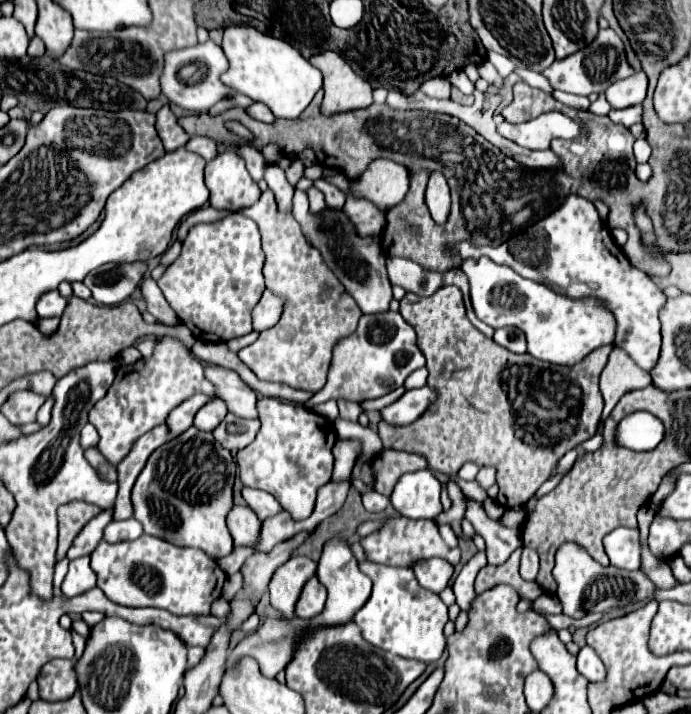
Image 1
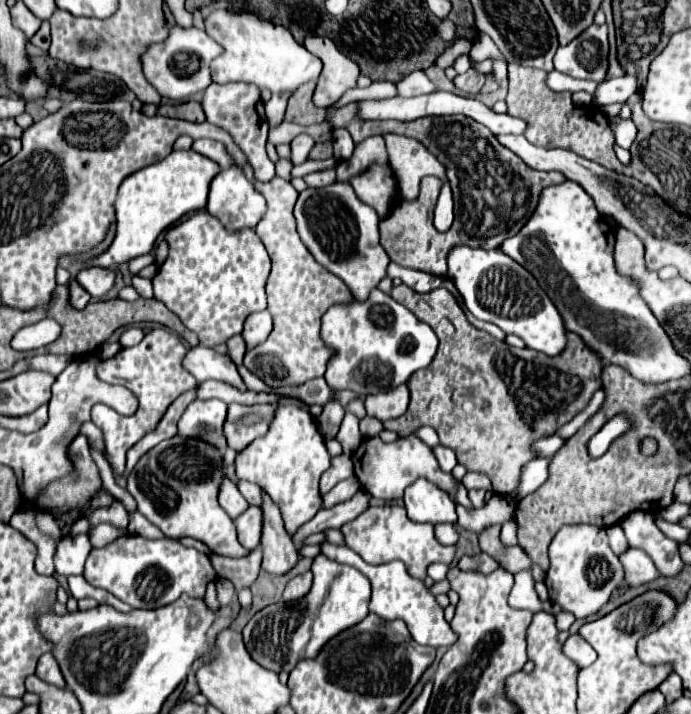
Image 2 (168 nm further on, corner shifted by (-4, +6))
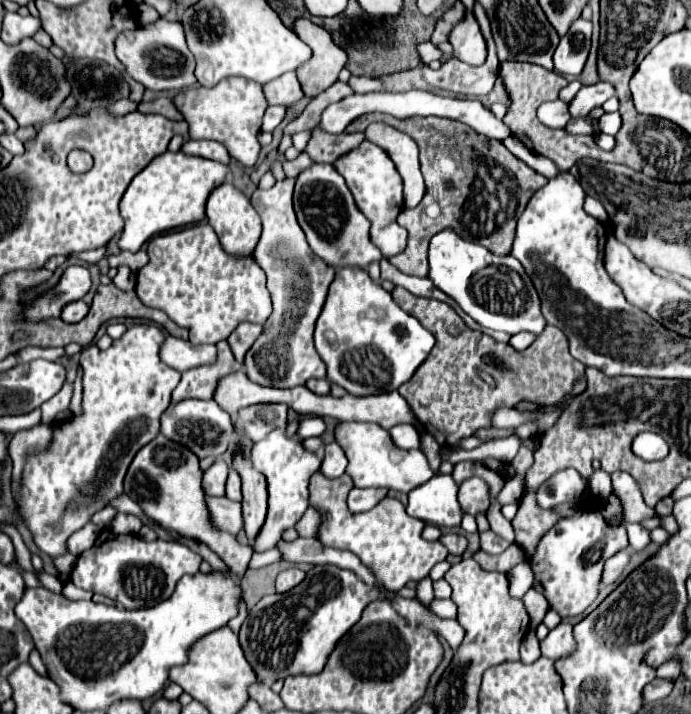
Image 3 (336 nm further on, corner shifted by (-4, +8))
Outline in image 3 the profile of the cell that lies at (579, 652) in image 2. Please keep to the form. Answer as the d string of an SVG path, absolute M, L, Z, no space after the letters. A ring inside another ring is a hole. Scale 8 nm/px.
M564 621L558 627L550 629L546 639L540 641L542 655L548 657L548 659L554 659L554 661L568 655L568 651L572 651L572 647L574 647L574 643L572 643L572 625L564 623Z

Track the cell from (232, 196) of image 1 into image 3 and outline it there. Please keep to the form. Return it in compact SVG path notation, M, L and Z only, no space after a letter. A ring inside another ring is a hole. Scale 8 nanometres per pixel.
M224 183L222 187L214 189L212 195L208 197L206 203L206 217L208 217L208 225L216 231L222 249L232 255L232 257L244 257L244 255L252 255L254 247L260 239L260 217L256 215L250 199L240 193L234 185Z

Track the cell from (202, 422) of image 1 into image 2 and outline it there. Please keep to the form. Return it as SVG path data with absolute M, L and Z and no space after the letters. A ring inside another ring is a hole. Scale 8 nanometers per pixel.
M220 399L208 401L192 401L180 419L178 435L184 437L200 437L210 445L226 449L226 441L222 435L222 425L226 419L226 403Z

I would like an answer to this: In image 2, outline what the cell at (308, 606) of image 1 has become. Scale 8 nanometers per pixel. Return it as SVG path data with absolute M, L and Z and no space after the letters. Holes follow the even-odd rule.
M312 571L302 573L298 577L294 577L284 591L284 601L298 601L302 597L306 597L312 589Z

